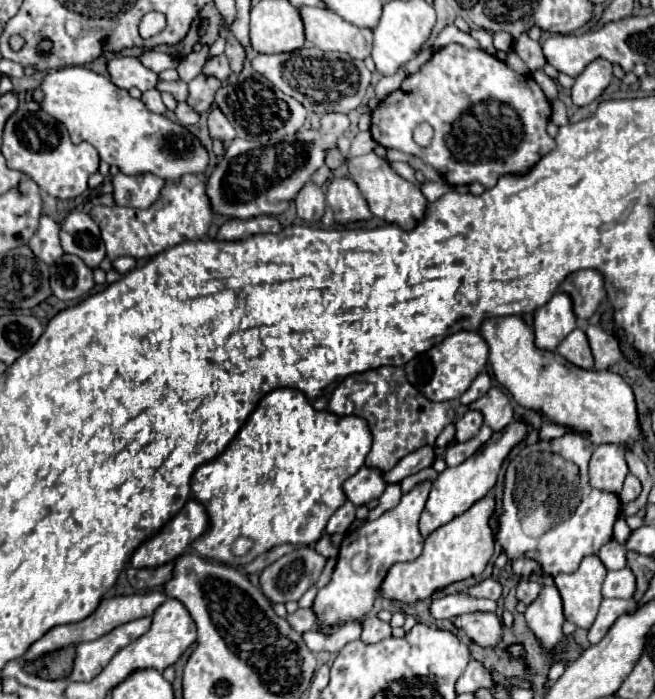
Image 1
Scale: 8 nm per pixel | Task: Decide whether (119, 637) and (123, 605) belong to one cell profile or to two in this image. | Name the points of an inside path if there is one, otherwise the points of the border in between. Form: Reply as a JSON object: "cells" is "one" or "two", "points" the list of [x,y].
{"cells":"two","points":[[75,647],[80,642],[97,640],[104,636],[104,634],[114,630],[114,628],[126,624],[126,622],[146,616],[151,617]]}

